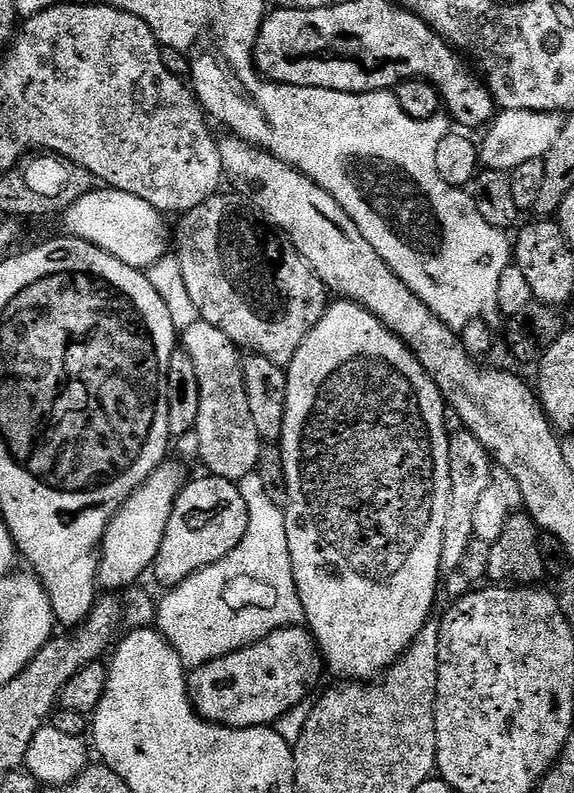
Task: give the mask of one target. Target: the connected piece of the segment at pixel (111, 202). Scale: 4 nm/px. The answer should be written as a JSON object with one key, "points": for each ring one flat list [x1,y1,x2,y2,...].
{"points":[[98,186,61,213,65,235,98,246,126,265,147,270,169,255,172,232,169,217,139,193]]}

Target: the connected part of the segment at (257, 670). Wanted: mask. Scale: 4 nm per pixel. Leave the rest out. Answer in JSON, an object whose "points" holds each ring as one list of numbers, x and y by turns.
{"points":[[289,626,274,630,257,644,252,644,242,652,232,652,219,660,210,660,197,667,196,688,194,684,194,704,205,720,223,724,229,728,262,728,275,725,275,720,292,712,312,692,312,687,320,680,322,657,312,633,304,626]]}

